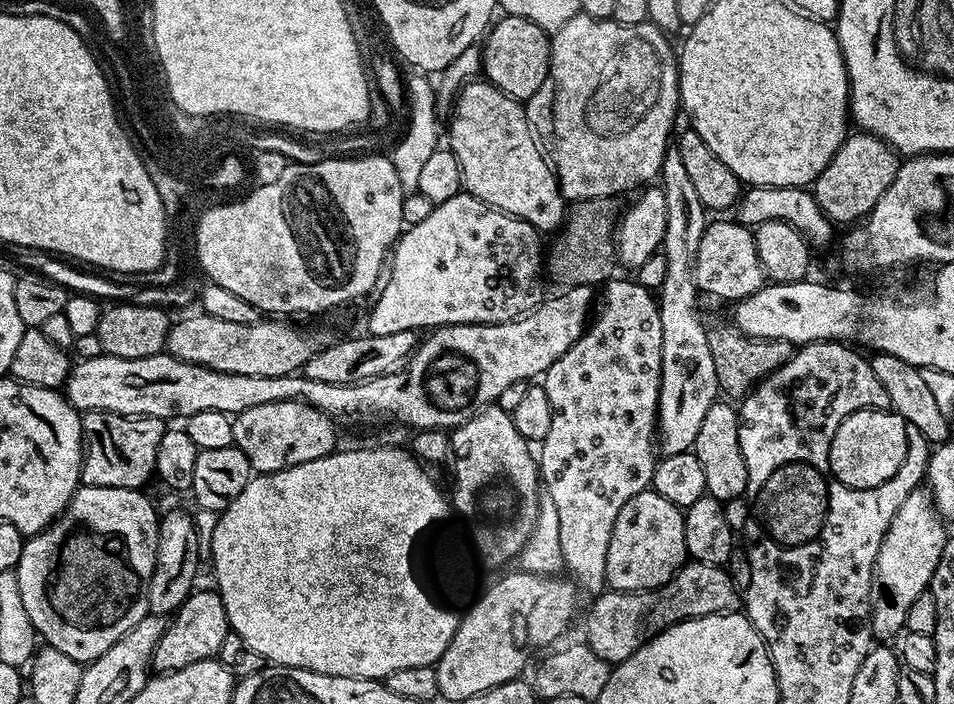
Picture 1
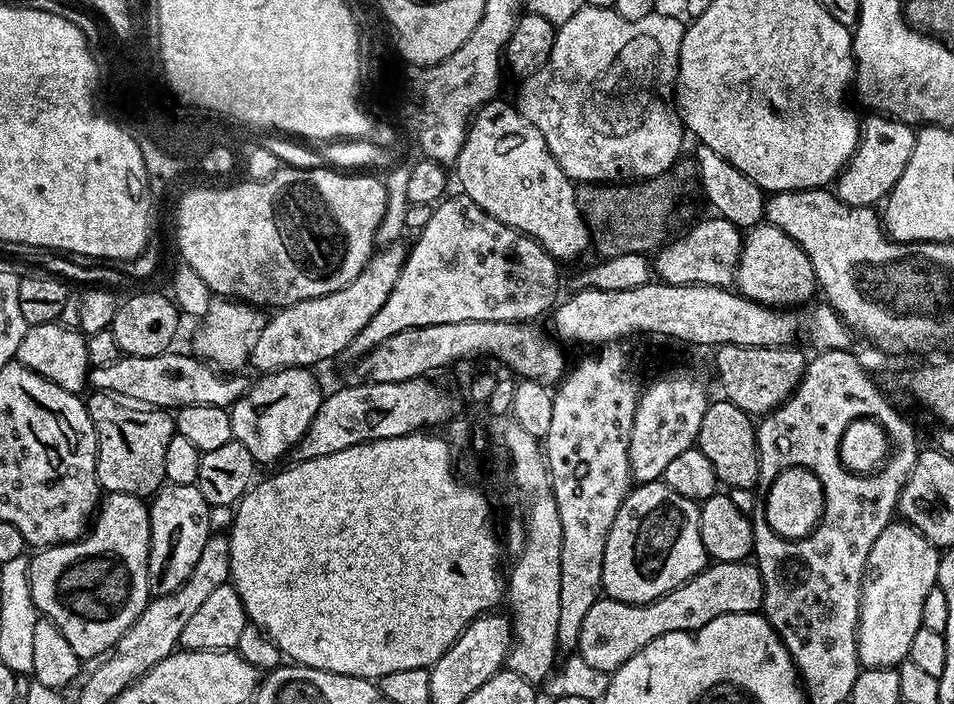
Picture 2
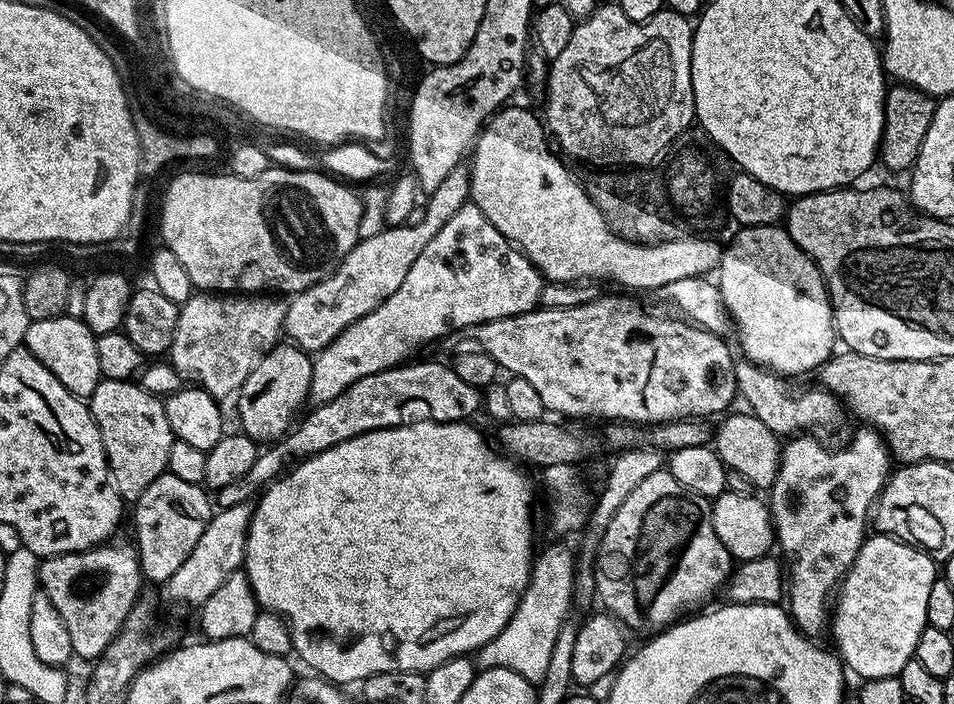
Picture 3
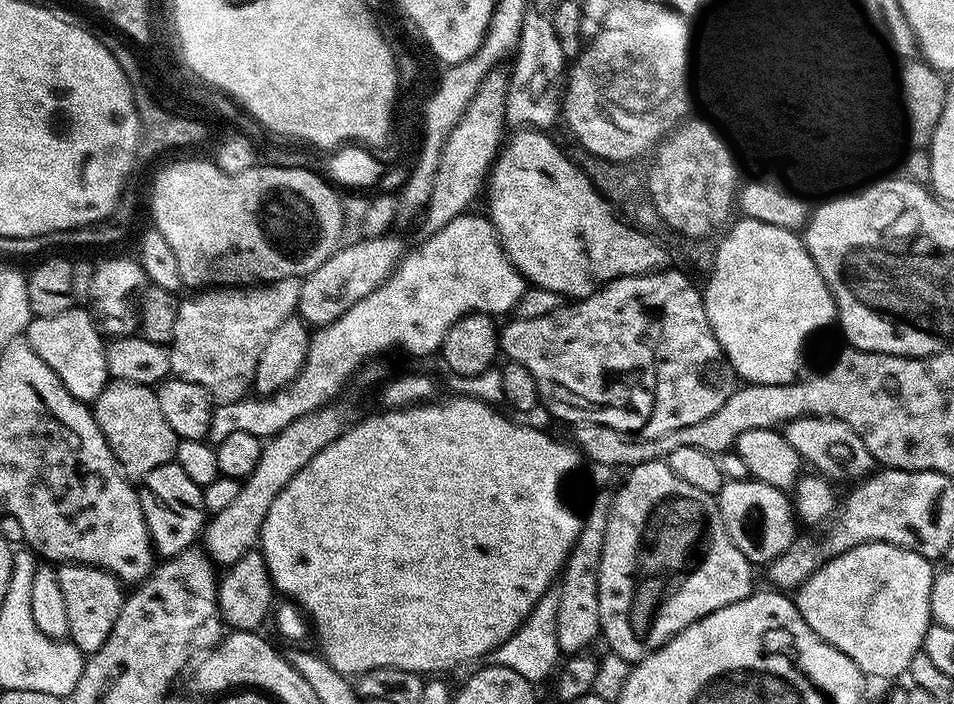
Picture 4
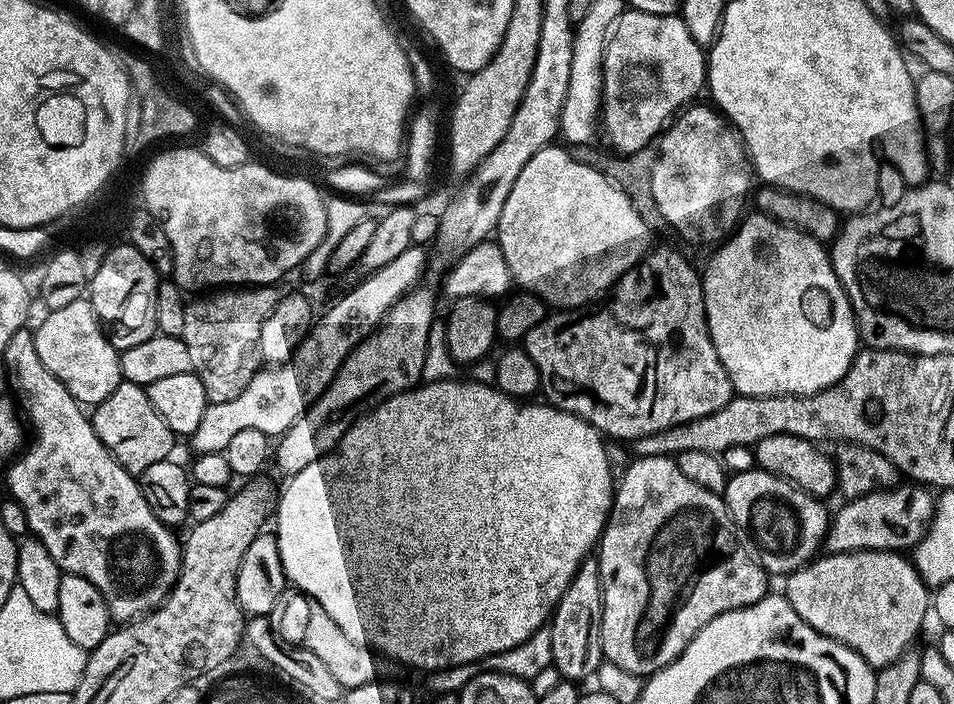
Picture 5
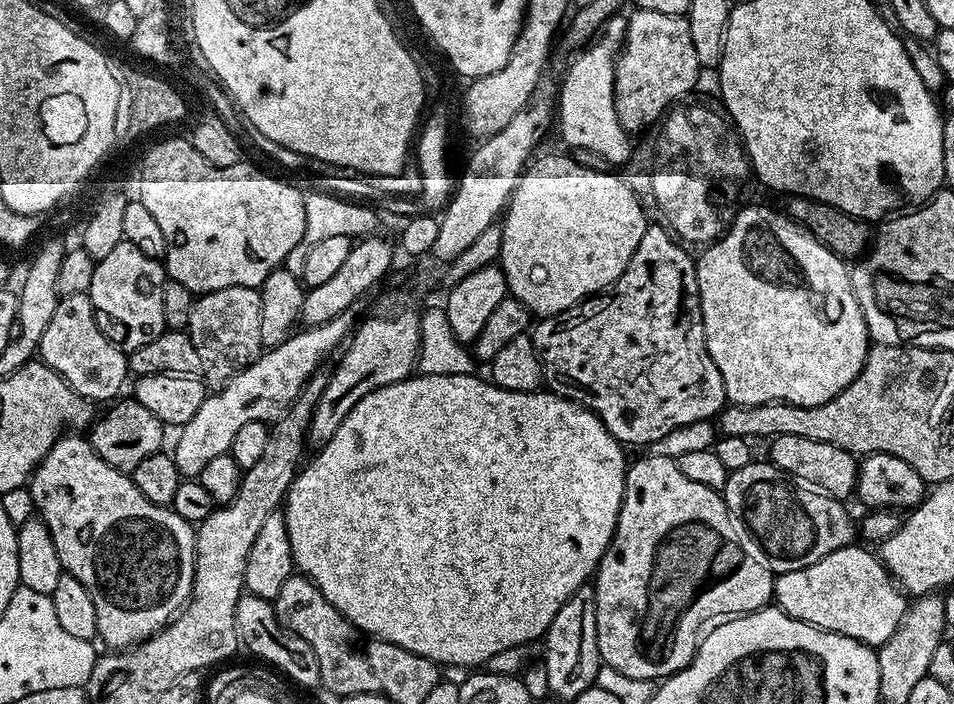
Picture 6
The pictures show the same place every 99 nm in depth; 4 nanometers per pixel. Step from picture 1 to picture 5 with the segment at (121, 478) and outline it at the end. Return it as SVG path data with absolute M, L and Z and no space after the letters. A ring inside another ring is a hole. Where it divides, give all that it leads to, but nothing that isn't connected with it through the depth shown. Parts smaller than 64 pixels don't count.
M121 382L110 398L91 409L90 419L106 450L130 473L142 473L146 466L154 466L154 462L162 462L173 455L174 433L166 422L162 422L158 410L150 406L150 398L143 384Z

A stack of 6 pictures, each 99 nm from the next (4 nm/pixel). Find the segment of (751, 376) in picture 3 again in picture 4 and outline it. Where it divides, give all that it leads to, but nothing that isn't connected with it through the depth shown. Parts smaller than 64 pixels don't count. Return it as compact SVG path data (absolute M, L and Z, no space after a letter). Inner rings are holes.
M807 416L792 420L783 425L786 439L798 450L801 461L805 465L813 464L815 471L829 481L852 480L859 482L872 475L877 467L875 458L866 450L866 442L846 426L846 422L836 420L832 416Z

